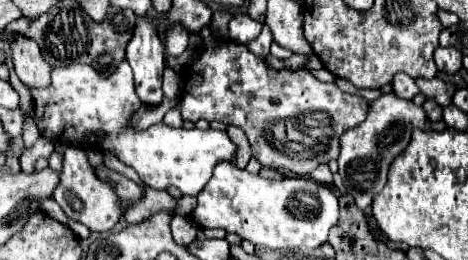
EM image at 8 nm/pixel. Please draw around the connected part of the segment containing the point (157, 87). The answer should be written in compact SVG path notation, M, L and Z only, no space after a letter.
M137 17L135 33L127 45L127 61L135 75L139 99L147 105L159 105L163 99L161 77L165 69L165 47L149 17Z

